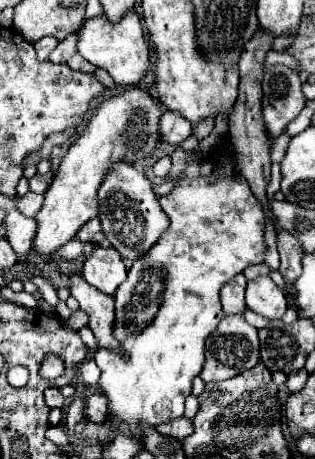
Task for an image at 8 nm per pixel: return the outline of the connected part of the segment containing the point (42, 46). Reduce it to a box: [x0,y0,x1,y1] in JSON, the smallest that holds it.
[33,36,59,62]

